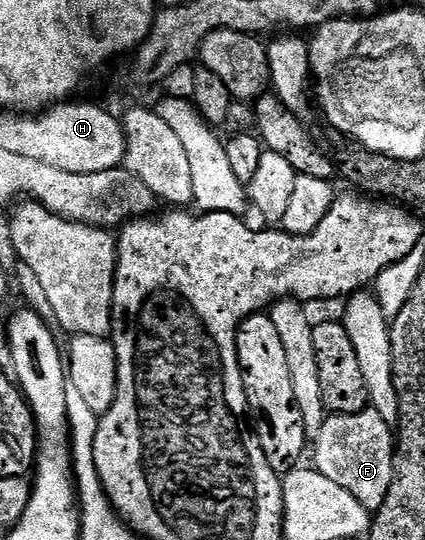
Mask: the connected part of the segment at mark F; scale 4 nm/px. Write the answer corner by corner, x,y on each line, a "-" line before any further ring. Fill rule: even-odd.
371,406
358,414
332,414
325,419
320,433
314,438
314,448
316,444
316,461
314,467
317,472
321,472
330,482
338,482
342,490
350,490
362,506
370,510
378,509
382,502
386,502
386,494
390,490
392,481
392,458
394,455
394,428
388,424
382,414
378,414

